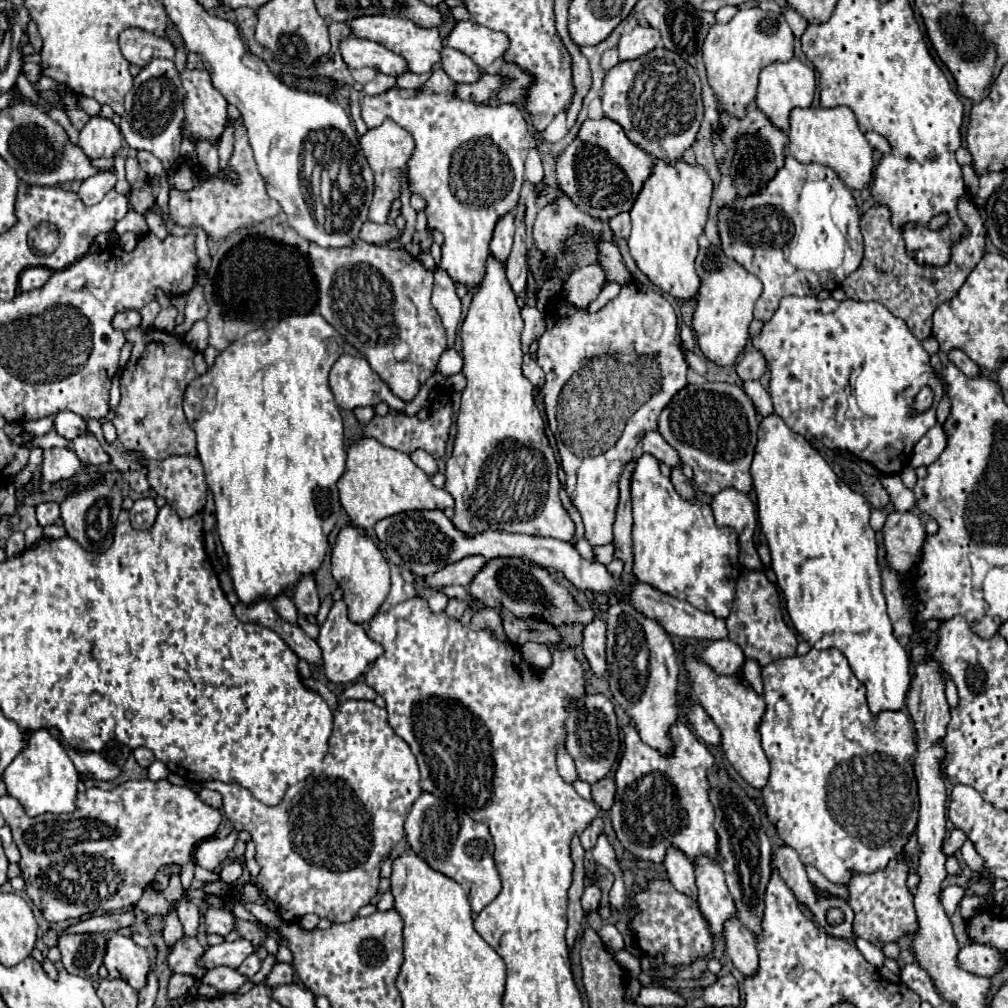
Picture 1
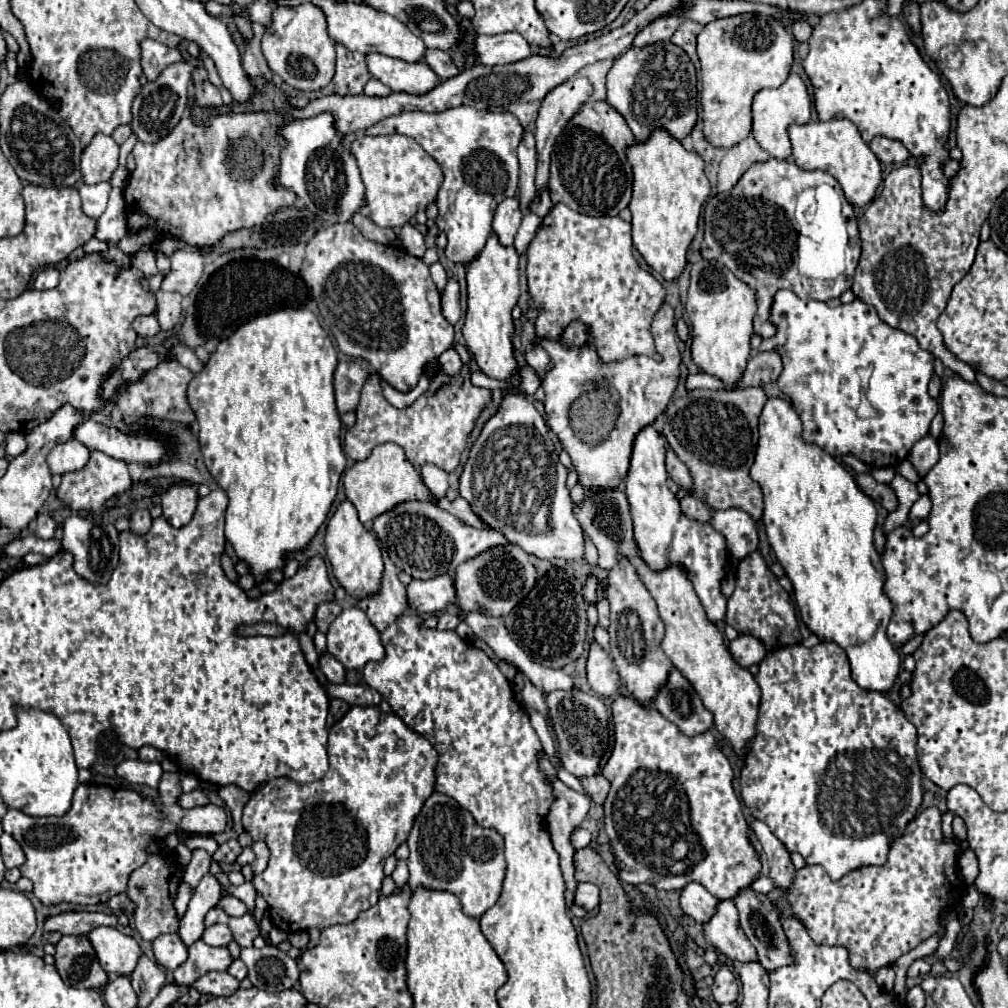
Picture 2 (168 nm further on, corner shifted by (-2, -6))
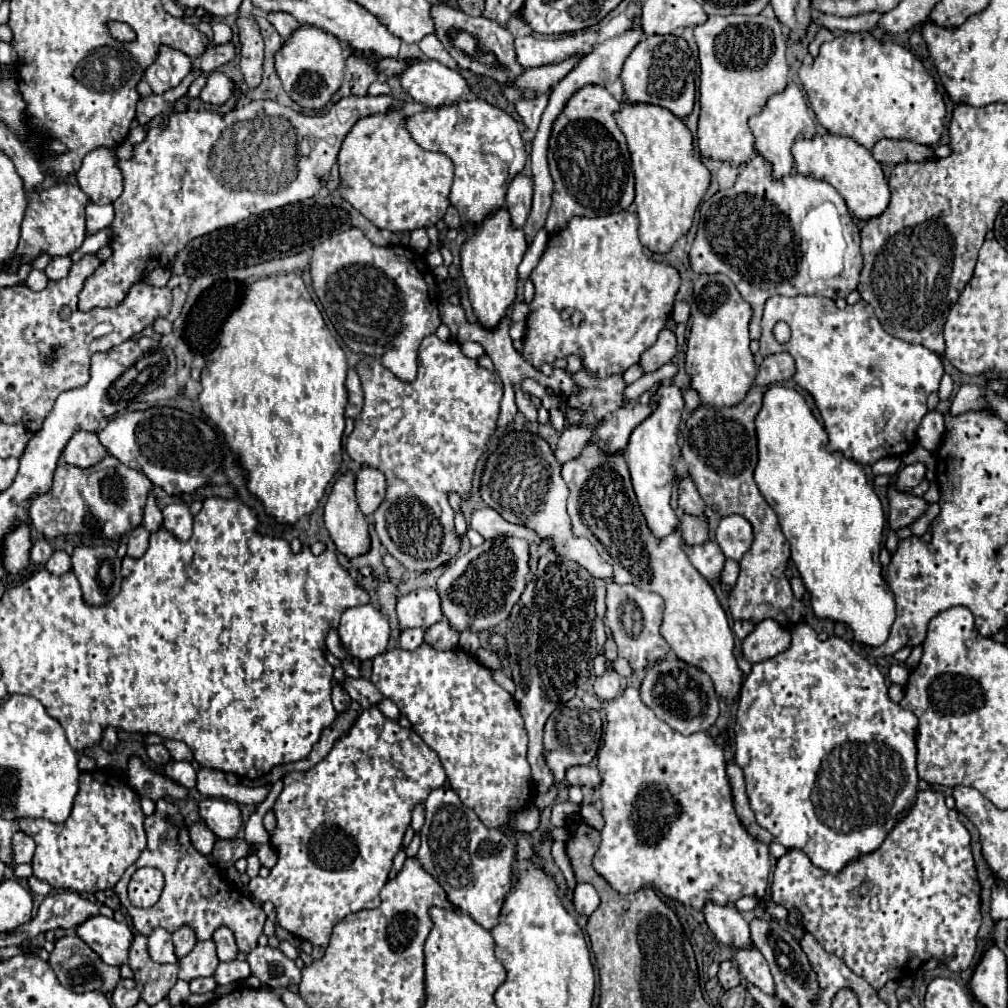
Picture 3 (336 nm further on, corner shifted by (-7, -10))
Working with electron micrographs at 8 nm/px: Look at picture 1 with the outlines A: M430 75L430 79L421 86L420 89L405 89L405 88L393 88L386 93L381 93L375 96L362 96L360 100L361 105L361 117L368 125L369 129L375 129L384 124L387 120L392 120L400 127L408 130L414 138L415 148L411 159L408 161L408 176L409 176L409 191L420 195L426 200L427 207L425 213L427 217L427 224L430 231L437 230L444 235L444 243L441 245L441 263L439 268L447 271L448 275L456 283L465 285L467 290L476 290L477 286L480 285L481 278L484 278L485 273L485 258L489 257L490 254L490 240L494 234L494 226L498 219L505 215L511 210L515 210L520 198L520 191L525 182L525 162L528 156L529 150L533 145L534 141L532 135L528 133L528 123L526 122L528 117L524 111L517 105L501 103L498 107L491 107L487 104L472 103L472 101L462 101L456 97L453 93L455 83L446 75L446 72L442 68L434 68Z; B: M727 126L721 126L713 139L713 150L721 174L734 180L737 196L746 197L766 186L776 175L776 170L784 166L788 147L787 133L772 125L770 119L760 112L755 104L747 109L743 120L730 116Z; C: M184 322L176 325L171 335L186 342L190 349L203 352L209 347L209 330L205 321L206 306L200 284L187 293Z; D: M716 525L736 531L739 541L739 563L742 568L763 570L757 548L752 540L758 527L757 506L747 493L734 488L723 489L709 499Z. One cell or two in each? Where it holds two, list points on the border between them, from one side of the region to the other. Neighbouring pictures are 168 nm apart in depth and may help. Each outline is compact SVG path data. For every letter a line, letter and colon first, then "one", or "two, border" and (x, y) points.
A: one
B: one
C: two, border (204, 320), (198, 320), (183, 334), (183, 339)
D: one

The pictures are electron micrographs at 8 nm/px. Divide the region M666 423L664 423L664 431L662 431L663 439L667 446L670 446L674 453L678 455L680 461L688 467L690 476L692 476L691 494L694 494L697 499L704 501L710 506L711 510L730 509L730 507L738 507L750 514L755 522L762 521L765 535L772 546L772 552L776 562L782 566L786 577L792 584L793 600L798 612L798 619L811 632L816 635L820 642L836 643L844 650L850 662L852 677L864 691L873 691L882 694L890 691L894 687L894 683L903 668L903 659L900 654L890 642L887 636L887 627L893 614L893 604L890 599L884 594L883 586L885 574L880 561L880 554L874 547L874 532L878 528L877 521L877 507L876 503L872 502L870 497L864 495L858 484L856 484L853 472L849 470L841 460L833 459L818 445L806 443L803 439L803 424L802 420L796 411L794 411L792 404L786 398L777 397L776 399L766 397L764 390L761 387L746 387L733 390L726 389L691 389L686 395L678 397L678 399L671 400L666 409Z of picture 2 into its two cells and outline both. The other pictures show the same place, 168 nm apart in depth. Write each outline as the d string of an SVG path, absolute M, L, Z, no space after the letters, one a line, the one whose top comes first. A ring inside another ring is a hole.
M761 387L733 388L733 390L691 389L686 395L669 403L665 411L666 423L661 436L667 446L678 455L680 461L688 467L693 482L690 493L709 505L711 510L738 507L750 514L755 522L761 520L763 493L758 483L750 477L749 471L754 463L758 446L760 415L768 399Z
M769 398L759 420L759 440L749 475L763 493L761 521L776 562L792 584L798 619L820 642L836 643L850 662L852 677L864 691L890 691L903 668L903 659L887 636L893 604L884 594L885 574L874 547L877 507L856 484L853 472L818 445L803 439L802 420L786 398Z

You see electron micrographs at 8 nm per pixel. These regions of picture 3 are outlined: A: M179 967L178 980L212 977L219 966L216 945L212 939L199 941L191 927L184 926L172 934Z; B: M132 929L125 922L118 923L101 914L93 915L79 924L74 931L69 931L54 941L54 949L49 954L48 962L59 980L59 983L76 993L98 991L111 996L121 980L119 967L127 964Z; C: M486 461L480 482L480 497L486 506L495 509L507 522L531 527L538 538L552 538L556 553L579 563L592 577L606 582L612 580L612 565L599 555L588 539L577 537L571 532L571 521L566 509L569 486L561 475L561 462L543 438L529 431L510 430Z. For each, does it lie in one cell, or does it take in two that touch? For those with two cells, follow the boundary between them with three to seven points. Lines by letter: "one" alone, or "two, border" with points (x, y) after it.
A: two, border (198, 940), (189, 952), (177, 959)
B: two, border (72, 931), (105, 962), (119, 966)
C: one

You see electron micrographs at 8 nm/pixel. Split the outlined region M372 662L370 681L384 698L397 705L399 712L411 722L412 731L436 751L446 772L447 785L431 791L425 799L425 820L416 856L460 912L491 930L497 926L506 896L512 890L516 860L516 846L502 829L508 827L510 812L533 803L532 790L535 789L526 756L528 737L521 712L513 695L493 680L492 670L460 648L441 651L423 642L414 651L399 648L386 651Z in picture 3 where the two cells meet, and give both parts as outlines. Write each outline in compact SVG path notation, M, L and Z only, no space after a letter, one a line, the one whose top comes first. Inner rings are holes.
M424 643L420 647L416 647L414 651L403 651L399 648L393 649L392 651L386 651L381 655L377 655L373 660L373 668L371 679L373 685L377 687L378 691L383 694L383 697L393 701L399 712L402 713L411 722L412 731L417 733L421 739L431 747L436 754L439 755L439 759L443 765L446 772L447 785L449 788L453 789L459 798L461 798L462 803L473 809L482 823L487 827L503 829L508 827L508 821L510 819L510 812L520 811L523 806L527 803L533 803L532 790L534 790L534 784L532 784L531 779L531 769L527 761L527 748L528 748L528 737L525 731L524 719L522 719L521 712L517 708L517 704L514 703L514 697L508 691L505 691L503 687L500 687L491 676L492 670L490 668L484 667L482 664L474 659L474 656L470 656L469 653L465 653L460 648L450 649L449 651L436 650L431 647L430 644Z
M449 785L431 791L424 806L421 845L416 854L419 862L443 887L460 912L471 916L485 929L495 928L506 896L512 890L516 846L502 829L483 824L477 813L466 807Z

